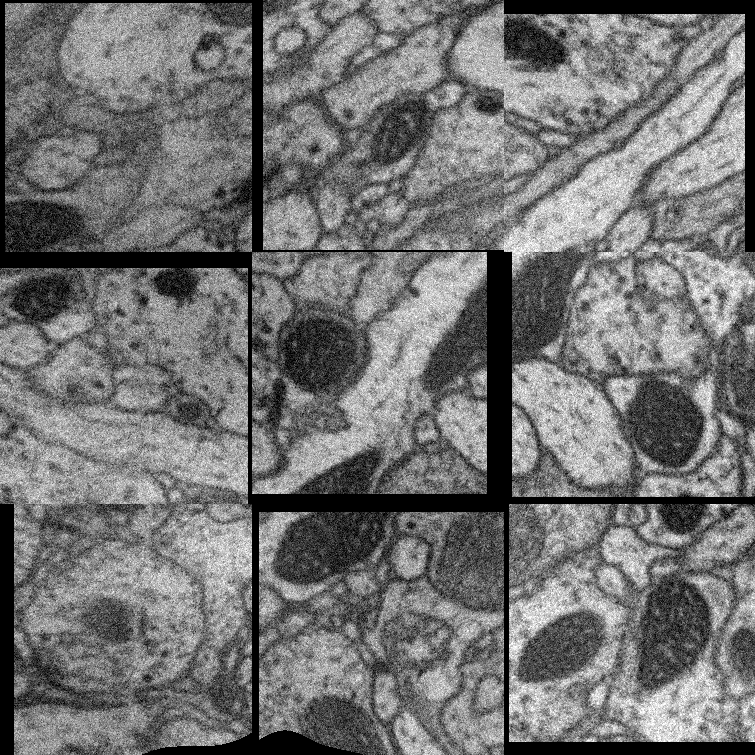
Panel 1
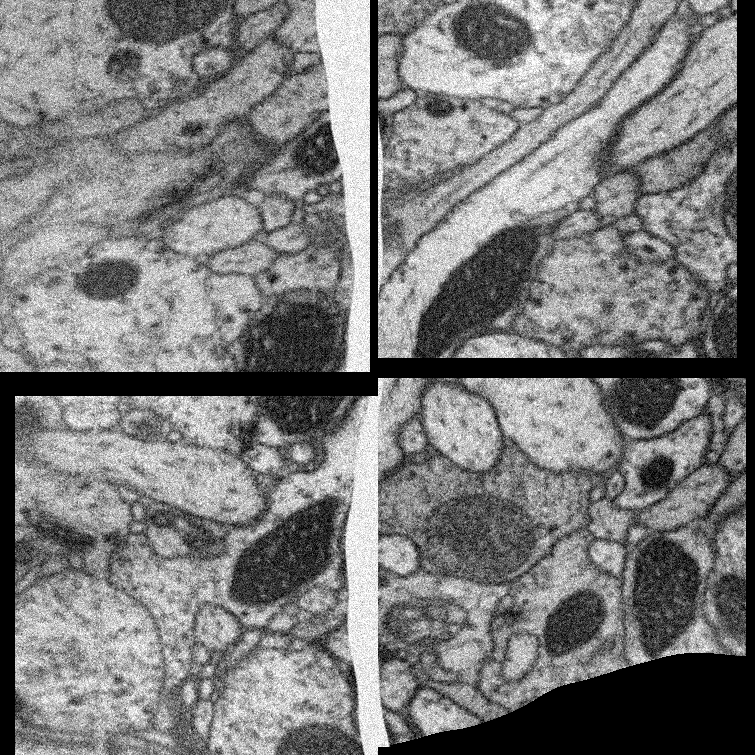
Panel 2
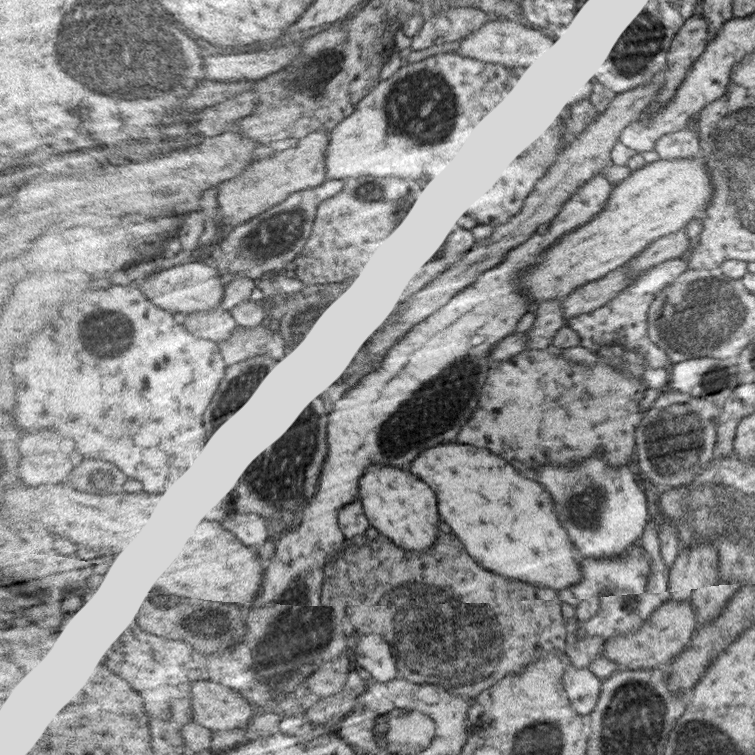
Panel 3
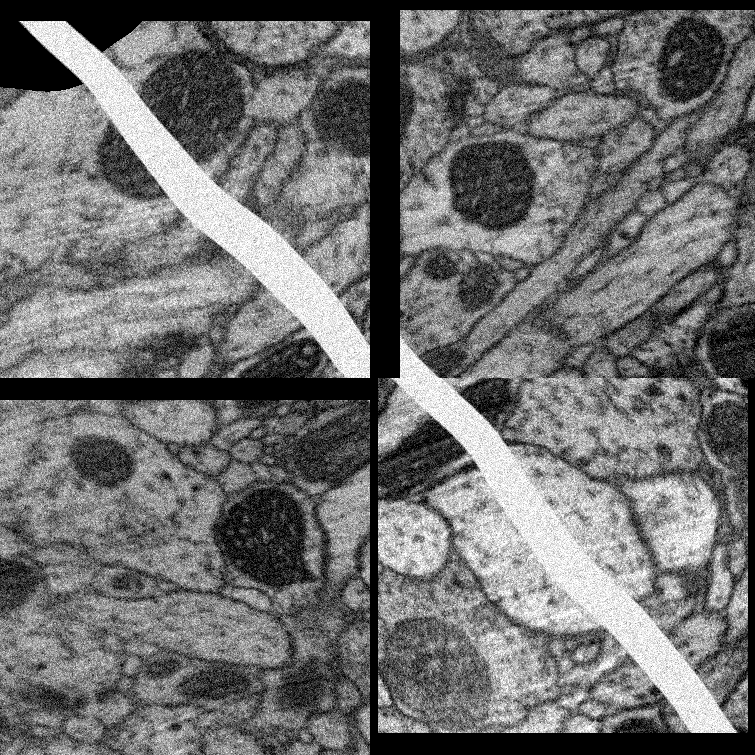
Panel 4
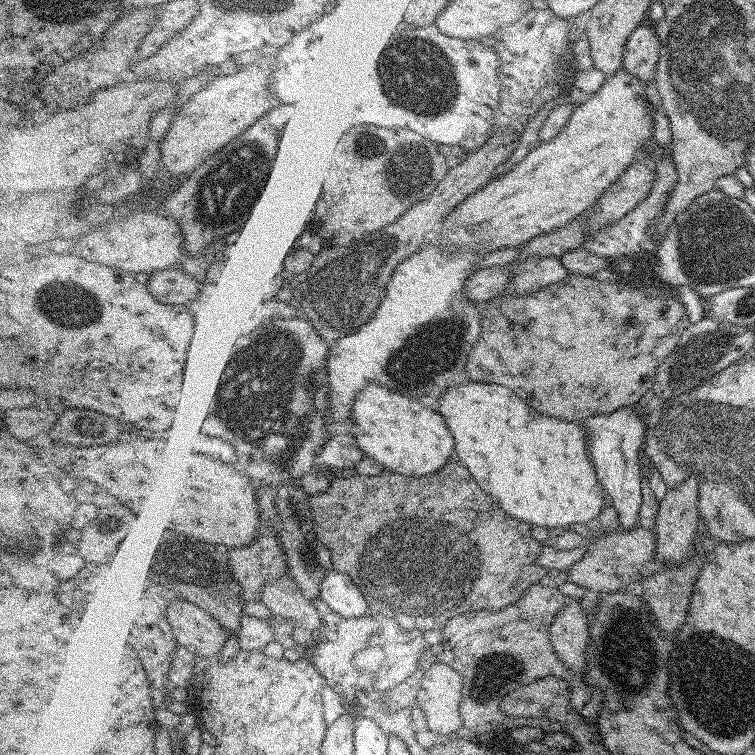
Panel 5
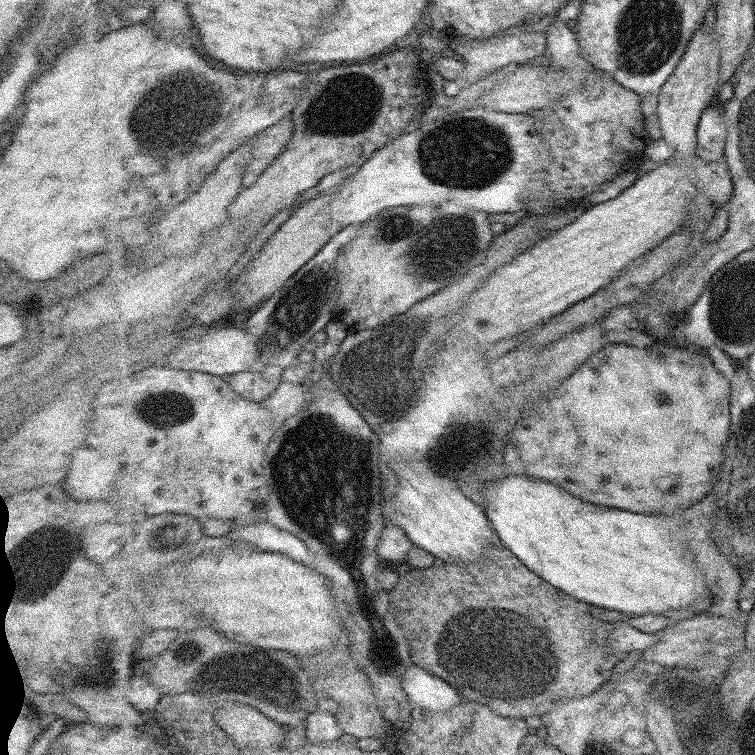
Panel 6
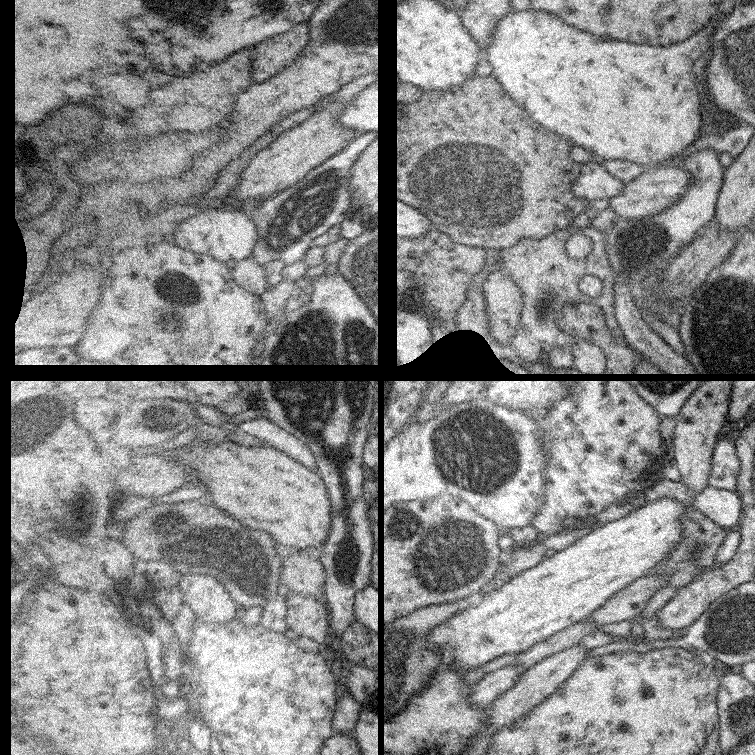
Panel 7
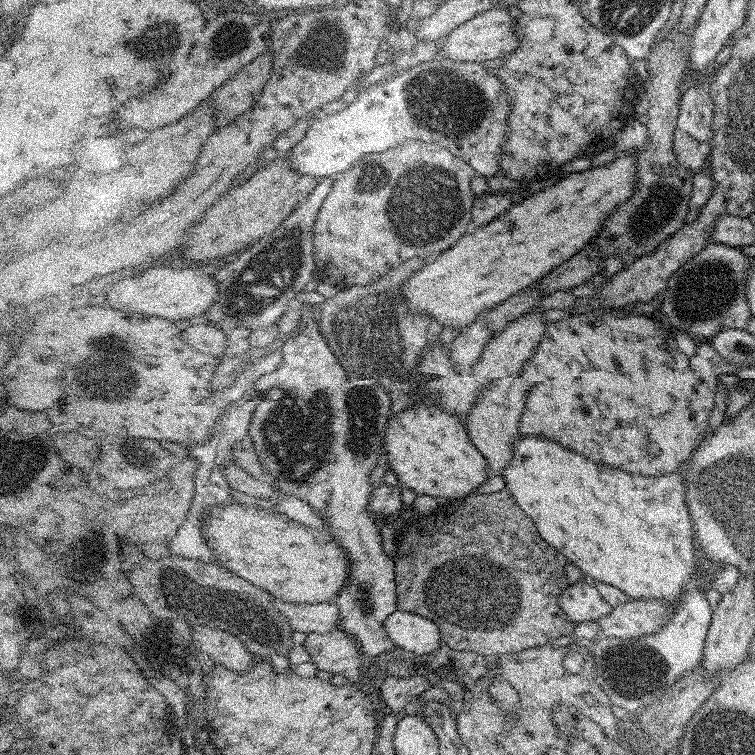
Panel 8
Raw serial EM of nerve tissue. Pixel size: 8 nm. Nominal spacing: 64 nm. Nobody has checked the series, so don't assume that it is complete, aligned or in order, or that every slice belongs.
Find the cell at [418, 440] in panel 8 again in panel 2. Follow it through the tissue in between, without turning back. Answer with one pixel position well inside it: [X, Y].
[468, 431]

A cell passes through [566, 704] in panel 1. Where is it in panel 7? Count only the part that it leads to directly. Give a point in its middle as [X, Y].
[547, 276]

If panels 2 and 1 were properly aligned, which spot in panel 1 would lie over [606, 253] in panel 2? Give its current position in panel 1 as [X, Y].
[625, 281]

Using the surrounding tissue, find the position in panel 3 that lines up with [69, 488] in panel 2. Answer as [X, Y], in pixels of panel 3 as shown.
[7, 543]

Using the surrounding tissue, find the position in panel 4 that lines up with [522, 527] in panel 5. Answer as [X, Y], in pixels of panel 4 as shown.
[528, 639]

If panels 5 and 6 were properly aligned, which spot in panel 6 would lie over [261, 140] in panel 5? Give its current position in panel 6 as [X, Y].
[331, 259]

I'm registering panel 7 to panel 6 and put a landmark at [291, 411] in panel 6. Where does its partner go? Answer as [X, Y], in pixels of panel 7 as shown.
[292, 305]

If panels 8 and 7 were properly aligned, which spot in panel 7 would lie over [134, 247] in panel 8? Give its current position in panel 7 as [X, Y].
[181, 185]

